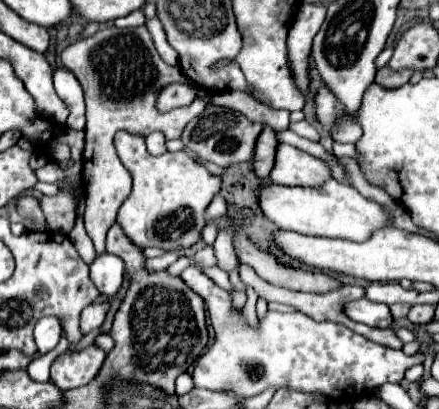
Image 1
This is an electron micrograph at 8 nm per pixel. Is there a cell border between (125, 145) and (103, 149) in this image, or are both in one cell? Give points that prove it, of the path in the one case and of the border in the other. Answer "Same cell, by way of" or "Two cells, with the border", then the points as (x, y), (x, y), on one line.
Two cells, with the border (124, 201), (131, 193), (132, 178), (129, 171), (119, 160), (114, 147), (114, 137), (118, 131), (127, 131), (129, 134), (144, 137)

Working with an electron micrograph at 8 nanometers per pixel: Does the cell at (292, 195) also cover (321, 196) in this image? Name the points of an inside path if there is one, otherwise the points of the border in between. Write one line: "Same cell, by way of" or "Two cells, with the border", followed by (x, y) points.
Same cell, by way of (307, 199)

